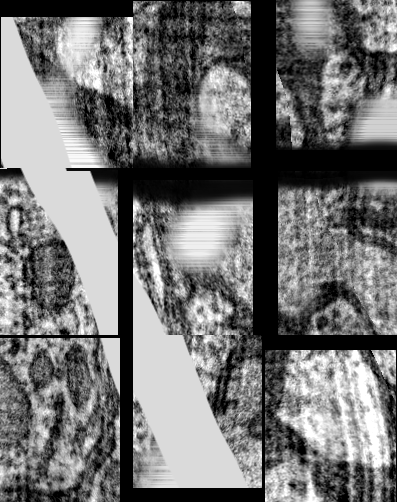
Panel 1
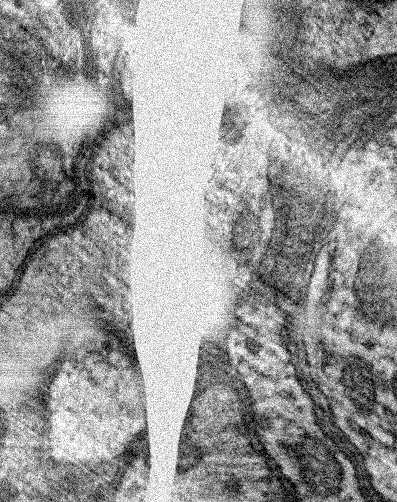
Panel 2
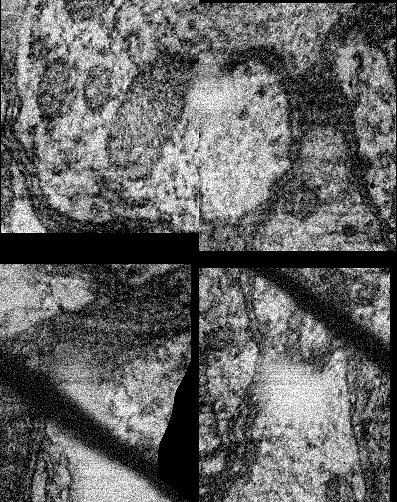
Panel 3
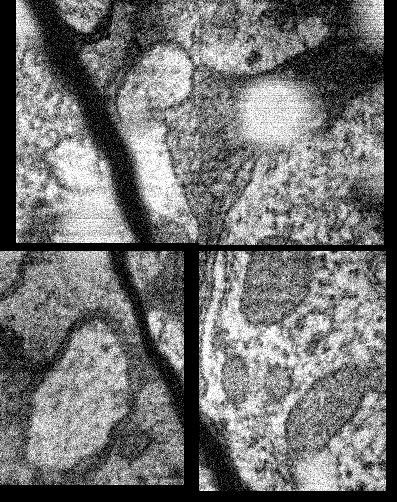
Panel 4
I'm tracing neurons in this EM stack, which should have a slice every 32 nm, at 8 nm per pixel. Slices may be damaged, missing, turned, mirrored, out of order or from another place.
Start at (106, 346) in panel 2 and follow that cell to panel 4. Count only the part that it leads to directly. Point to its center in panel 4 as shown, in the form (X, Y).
(77, 404)

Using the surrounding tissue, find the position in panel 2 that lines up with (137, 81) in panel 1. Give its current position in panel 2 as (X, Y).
(319, 54)

